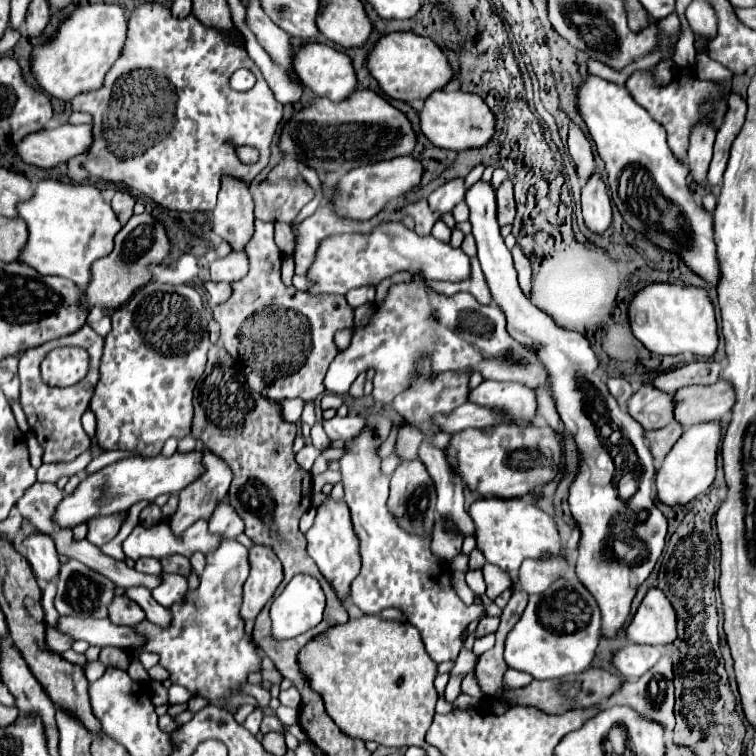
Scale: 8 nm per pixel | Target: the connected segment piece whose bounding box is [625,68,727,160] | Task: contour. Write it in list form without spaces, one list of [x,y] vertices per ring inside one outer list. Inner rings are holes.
[[[653,68],[637,70],[627,78],[625,88],[635,98],[635,102],[641,104],[667,130],[669,148],[673,150],[673,154],[679,160],[687,160],[689,136],[695,126],[709,120],[709,126],[713,130],[719,130],[719,126],[723,124],[725,114],[727,114],[727,96],[723,96],[719,92],[719,86],[715,86],[713,80],[699,80],[691,68],[681,68],[677,72],[677,76],[665,86],[657,84],[657,80],[653,76]],[[705,104],[711,104],[709,112],[705,112]]]

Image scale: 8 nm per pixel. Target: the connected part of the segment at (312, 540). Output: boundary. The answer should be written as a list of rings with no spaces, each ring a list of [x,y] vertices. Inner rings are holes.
[[[327,496],[325,502],[321,502],[319,506],[315,506],[317,510],[317,518],[315,524],[309,528],[307,532],[307,552],[309,556],[317,562],[319,570],[325,574],[325,578],[335,586],[337,594],[341,598],[349,596],[349,586],[355,578],[355,574],[359,574],[359,542],[355,538],[355,532],[351,532],[351,518],[349,518],[349,506],[345,504],[345,500],[333,500],[331,496]]]

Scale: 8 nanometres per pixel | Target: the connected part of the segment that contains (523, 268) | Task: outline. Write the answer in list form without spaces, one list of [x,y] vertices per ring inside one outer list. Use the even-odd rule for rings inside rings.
[[[519,246],[513,248],[513,258],[517,258],[519,286],[521,286],[523,292],[529,296],[529,292],[531,292],[531,266],[529,266],[529,260],[523,256],[523,252],[519,250]]]

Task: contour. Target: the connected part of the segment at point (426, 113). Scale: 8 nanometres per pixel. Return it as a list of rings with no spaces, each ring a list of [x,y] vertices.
[[[435,90],[427,100],[425,108],[419,112],[421,118],[421,132],[443,150],[463,152],[471,148],[483,148],[487,146],[495,136],[497,118],[493,110],[485,104],[485,100],[479,94],[467,94],[467,92],[445,92]]]

